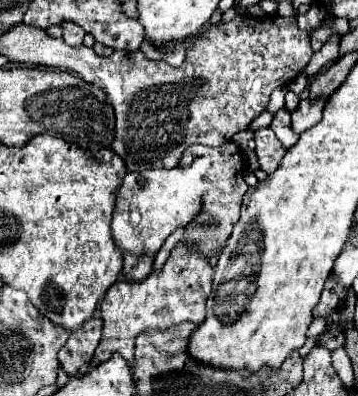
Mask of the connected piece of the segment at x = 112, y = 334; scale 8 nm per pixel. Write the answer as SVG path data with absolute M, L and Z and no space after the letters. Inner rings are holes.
M179 242L171 250L165 266L159 272L153 272L149 278L141 282L115 282L101 302L103 338L93 358L93 366L105 362L115 352L121 354L129 362L129 366L133 366L135 338L147 328L165 330L181 322L201 324L205 320L205 302L211 294L211 284L213 268L209 264L209 258L205 254L199 254L195 246L189 246L185 242Z

